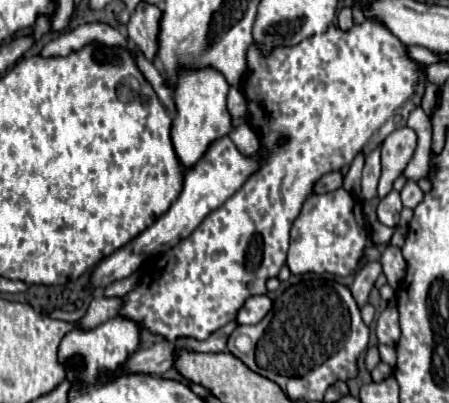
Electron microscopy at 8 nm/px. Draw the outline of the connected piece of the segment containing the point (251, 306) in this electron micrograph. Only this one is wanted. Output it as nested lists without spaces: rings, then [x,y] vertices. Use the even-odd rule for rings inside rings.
[[[256,295],[256,297],[250,297],[242,309],[238,311],[236,315],[236,323],[238,325],[252,325],[252,323],[258,323],[272,307],[272,301],[266,297],[266,295]]]

